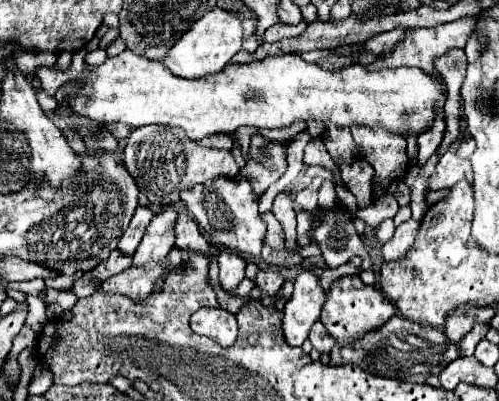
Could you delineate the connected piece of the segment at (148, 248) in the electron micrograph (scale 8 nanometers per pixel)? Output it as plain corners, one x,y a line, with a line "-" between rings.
167,206
151,220
141,244
137,246
137,252
133,254
133,266
143,266
151,260
159,262
169,254
175,244
175,220
177,212
171,206

